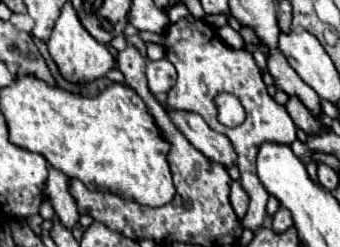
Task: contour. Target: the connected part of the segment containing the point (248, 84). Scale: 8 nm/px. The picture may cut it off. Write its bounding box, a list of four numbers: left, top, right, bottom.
[164,17,296,231]

